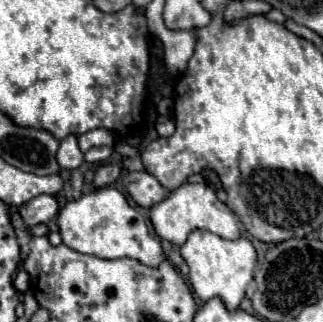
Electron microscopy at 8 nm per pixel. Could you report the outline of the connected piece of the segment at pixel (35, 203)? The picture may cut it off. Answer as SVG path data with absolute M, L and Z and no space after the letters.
M38 195L24 203L20 209L22 219L32 227L38 223L48 223L58 215L58 201L54 195Z

